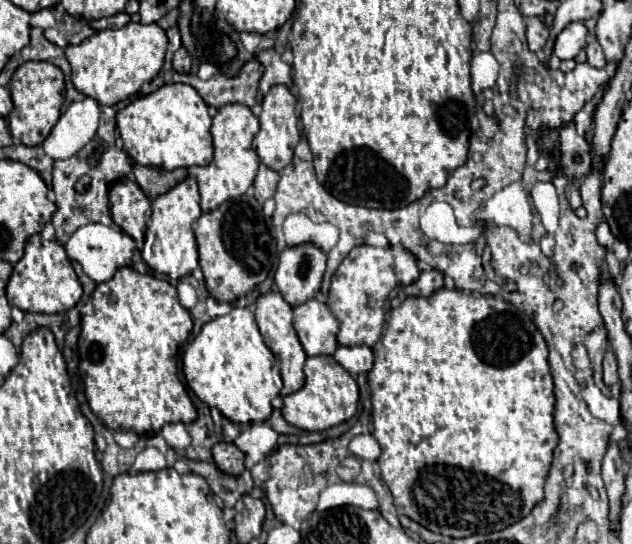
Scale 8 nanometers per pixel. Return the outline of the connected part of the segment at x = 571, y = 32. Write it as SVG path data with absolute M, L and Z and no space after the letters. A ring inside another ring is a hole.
M572 22L568 24L554 40L554 48L552 54L558 56L560 60L568 60L574 58L584 46L586 46L586 26L582 22Z

